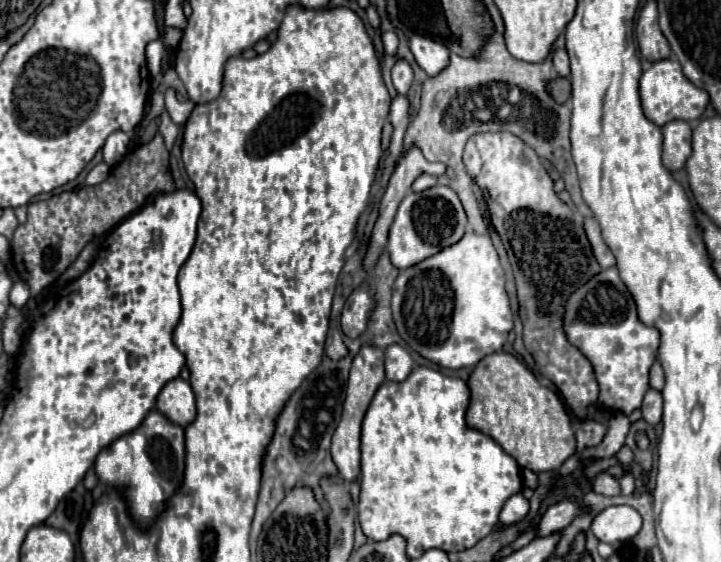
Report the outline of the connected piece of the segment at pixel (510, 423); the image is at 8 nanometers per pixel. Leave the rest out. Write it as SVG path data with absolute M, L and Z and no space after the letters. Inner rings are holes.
M495 352L485 356L469 374L467 384L471 390L471 402L465 416L467 426L497 440L519 466L533 472L551 472L575 452L571 420L559 396L541 386L533 372L513 354Z

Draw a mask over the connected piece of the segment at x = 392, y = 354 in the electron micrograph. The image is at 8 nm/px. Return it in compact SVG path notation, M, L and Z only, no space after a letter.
M391 344L385 350L385 372L387 372L387 380L393 382L403 382L409 372L413 368L413 358L411 354L399 346L399 344Z

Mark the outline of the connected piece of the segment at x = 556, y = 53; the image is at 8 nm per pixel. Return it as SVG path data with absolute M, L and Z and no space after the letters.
M565 48L553 50L553 66L559 76L569 76L569 56L567 56Z

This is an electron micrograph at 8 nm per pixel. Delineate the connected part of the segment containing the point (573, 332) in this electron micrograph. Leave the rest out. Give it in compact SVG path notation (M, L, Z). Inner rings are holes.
M615 266L595 274L567 298L563 330L567 340L591 362L601 390L599 402L623 414L639 408L649 388L649 368L655 360L659 332L637 318L635 302Z

